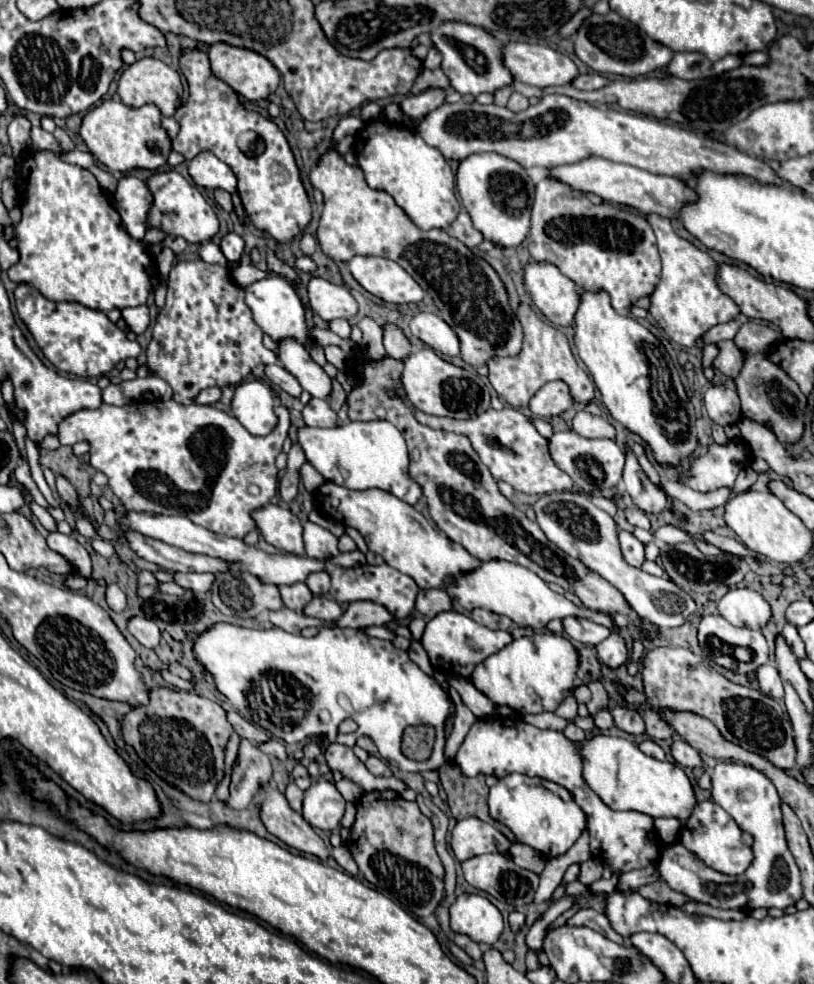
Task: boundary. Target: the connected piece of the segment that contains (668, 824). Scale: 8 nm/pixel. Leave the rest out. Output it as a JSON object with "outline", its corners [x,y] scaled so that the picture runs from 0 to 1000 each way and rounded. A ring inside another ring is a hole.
{"outline":[[[807,831],[805,833],[805,846],[819,858],[827,858],[832,854],[834,843],[837,843],[837,835],[832,831]]]}

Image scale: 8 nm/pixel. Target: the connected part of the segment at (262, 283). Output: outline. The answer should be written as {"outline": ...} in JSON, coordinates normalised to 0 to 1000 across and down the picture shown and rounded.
{"outline":[[[330,280],[330,283],[323,283],[318,287],[311,287],[311,289],[301,291],[301,299],[303,299],[301,307],[311,317],[313,329],[328,341],[333,341],[333,346],[345,348],[350,343],[360,343],[370,350],[377,350],[382,346],[382,339],[380,339],[380,333],[377,333],[377,327],[375,327],[372,309],[370,309],[362,293],[355,287],[350,287],[343,280]]]}

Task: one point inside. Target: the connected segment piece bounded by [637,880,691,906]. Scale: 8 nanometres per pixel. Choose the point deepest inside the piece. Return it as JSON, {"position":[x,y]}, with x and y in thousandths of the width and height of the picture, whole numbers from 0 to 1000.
{"position":[808,905]}

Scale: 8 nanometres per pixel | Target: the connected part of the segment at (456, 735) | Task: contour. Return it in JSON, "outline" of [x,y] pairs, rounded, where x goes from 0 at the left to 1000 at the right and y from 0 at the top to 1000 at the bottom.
{"outline":[[[552,699],[552,705],[554,705],[554,711],[557,711],[557,715],[559,715],[559,738],[557,738],[554,748],[549,750],[547,774],[557,772],[557,768],[559,768],[561,762],[564,762],[564,758],[569,756],[569,752],[571,752],[571,748],[574,748],[579,736],[586,732],[586,730],[581,728],[581,724],[569,715],[566,707],[561,707],[561,701],[559,701],[559,699]]]}

